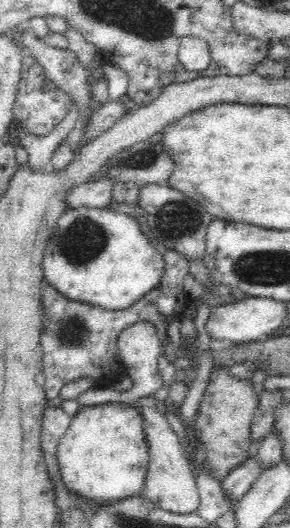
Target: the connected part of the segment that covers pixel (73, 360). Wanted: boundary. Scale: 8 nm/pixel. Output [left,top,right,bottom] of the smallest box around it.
[41,281,174,406]

